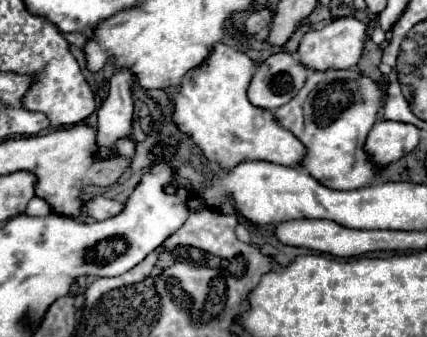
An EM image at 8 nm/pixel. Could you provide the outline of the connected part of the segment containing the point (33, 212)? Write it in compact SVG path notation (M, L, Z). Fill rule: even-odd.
M33 198L29 204L27 204L27 214L29 216L49 216L53 212L53 208L51 208L51 204L47 202L47 200L43 200L43 198Z

